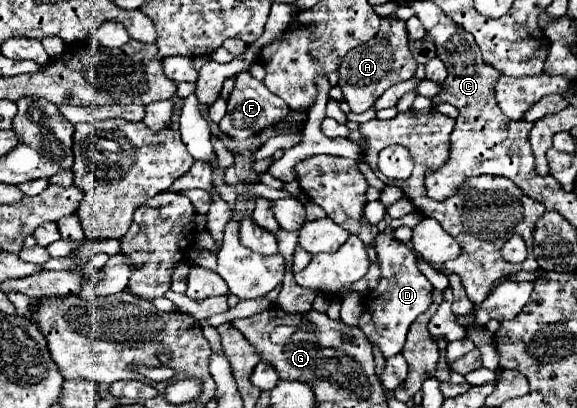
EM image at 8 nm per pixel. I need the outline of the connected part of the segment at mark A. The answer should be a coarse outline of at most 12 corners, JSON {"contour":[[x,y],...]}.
{"contour":[[382,17],[346,53],[338,87],[362,113],[416,71],[406,21]]}

